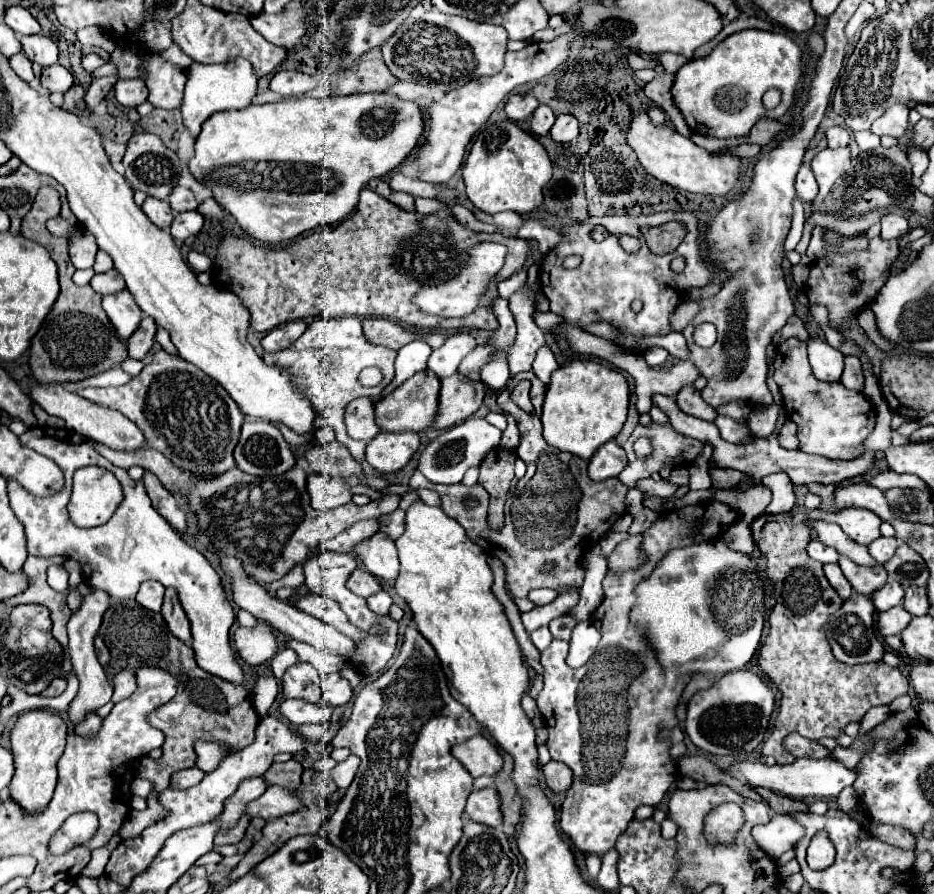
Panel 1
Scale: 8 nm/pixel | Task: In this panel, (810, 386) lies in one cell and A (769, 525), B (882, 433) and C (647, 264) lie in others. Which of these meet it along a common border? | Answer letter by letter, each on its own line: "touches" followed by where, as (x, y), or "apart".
A: apart
B: touches (872, 429)
C: apart

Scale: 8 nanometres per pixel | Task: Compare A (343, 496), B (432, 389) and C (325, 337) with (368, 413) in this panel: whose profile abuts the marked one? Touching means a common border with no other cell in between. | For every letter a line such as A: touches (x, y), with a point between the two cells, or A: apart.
A: apart
B: touches (374, 418)
C: touches (344, 421)

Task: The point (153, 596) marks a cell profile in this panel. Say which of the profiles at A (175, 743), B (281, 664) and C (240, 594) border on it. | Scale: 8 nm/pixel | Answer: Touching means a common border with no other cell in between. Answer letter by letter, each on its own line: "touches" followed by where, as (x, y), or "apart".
A: touches (144, 606)
B: apart
C: apart

